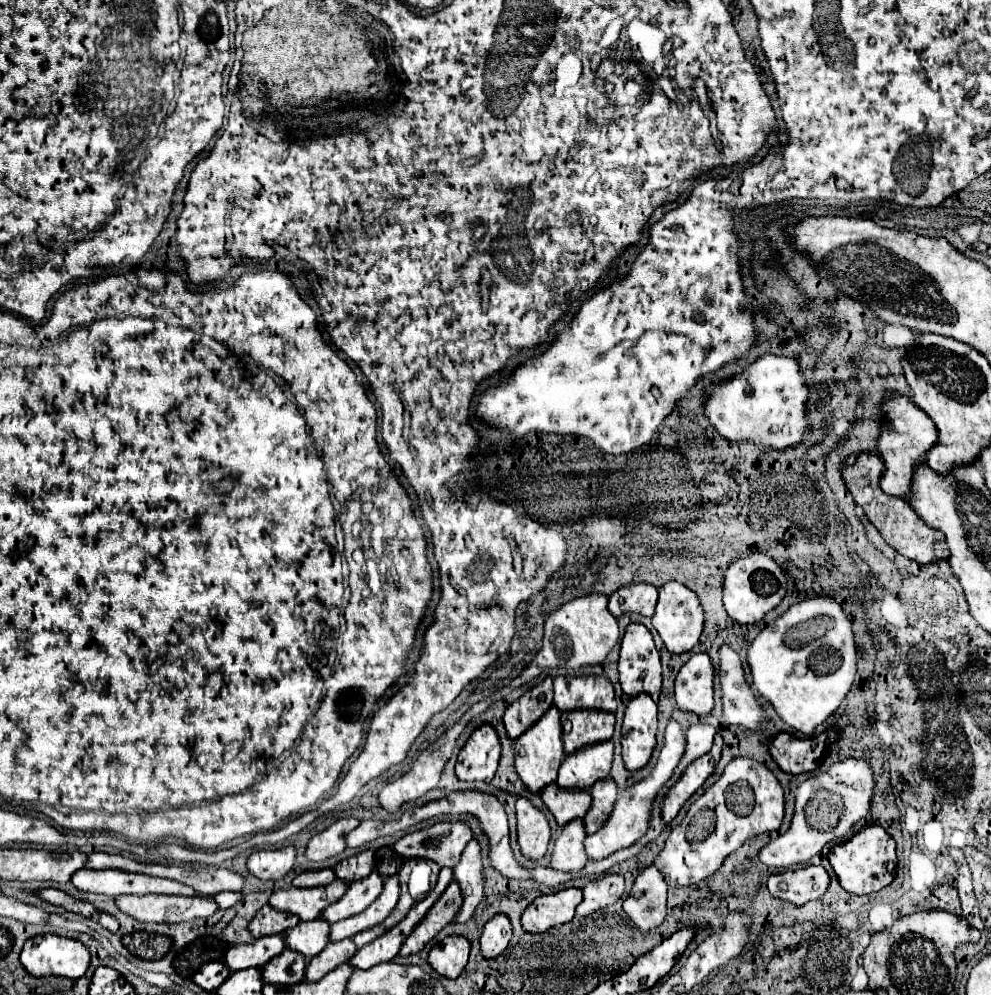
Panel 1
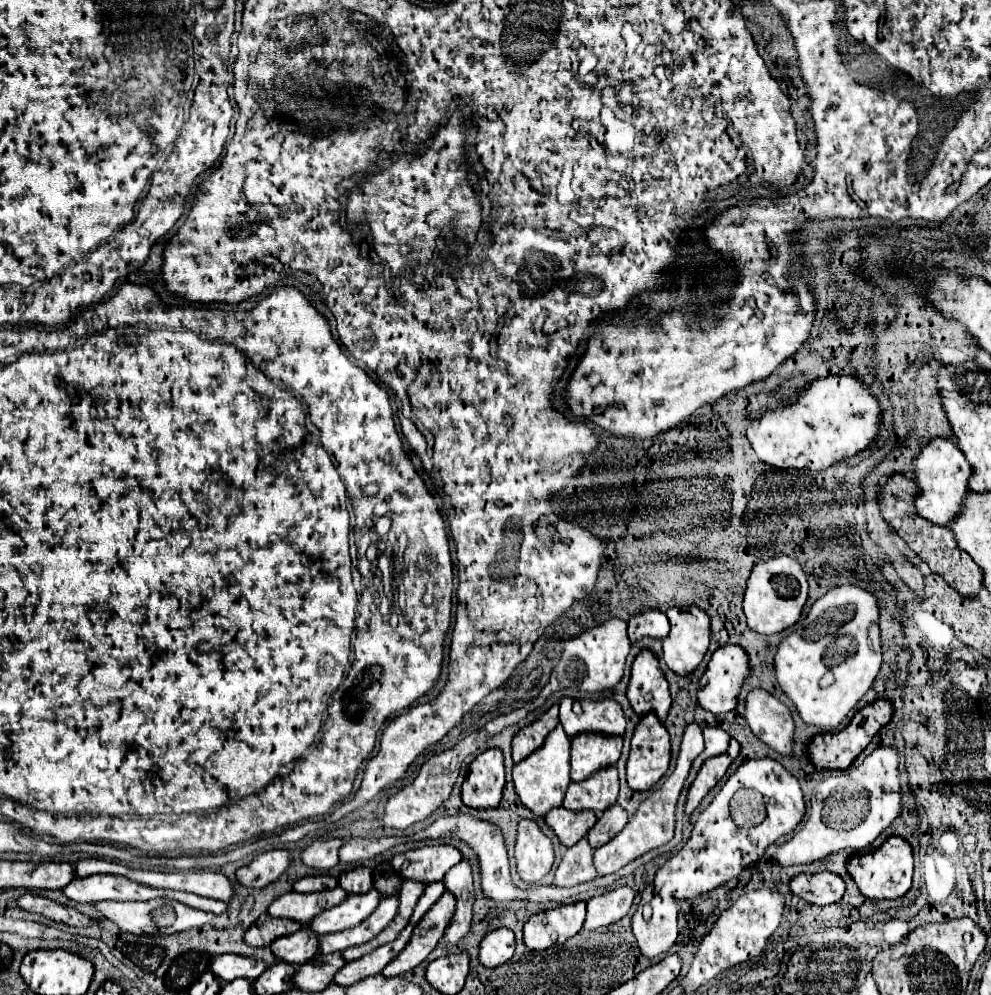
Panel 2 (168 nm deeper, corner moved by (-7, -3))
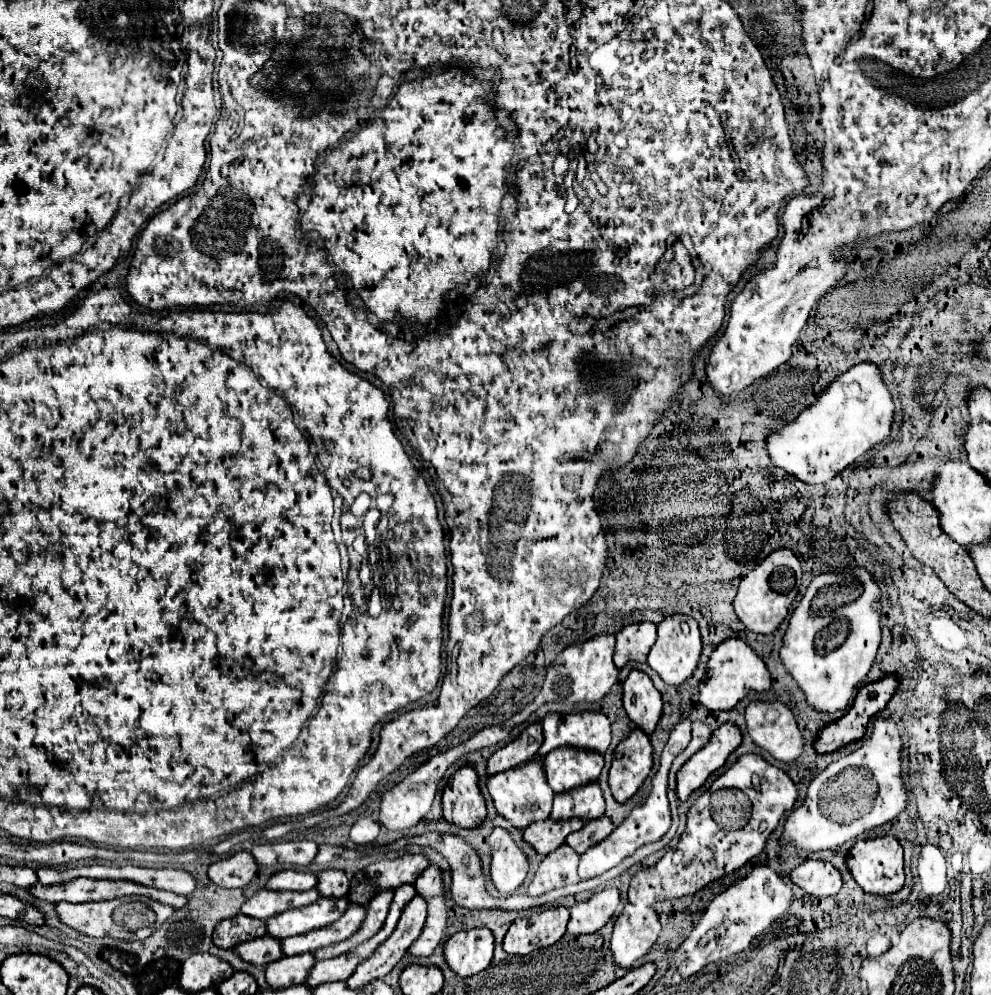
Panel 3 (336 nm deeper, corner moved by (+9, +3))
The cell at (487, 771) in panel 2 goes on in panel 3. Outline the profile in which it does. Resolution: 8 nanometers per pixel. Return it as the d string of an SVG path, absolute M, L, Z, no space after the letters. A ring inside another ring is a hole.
M472 766L460 768L444 786L442 818L460 828L478 828L486 820L486 806Z

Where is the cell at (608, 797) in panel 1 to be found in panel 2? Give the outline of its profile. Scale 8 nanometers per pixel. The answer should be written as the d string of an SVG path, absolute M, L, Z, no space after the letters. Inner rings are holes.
M612 804L608 810L604 810L600 814L600 818L596 820L596 824L588 830L588 842L592 848L598 848L602 844L606 844L610 838L614 838L622 826L628 822L628 814L620 804Z

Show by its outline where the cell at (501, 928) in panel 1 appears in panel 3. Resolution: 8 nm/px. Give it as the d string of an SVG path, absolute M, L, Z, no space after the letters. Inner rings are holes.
M488 928L460 930L444 942L446 964L460 978L470 978L488 968L494 954L494 936Z

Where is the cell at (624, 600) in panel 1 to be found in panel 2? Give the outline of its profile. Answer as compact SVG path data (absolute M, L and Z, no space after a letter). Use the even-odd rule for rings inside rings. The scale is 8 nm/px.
M646 608L628 618L628 636L632 642L636 642L642 636L664 638L664 634L668 634L668 630L670 630L670 622L668 622L666 614L658 608Z

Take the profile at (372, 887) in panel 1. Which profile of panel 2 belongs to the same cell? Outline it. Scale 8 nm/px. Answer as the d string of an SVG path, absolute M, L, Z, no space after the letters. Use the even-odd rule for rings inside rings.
M374 888L366 894L348 894L348 898L340 906L332 910L324 910L324 914L318 914L310 922L310 928L316 934L328 934L328 932L354 928L376 910L380 900L382 900L382 894L376 892Z

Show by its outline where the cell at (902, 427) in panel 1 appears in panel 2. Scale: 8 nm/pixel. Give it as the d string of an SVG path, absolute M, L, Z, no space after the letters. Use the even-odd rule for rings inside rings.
M938 436L930 438L924 446L920 446L920 452L914 456L912 466L914 466L914 482L918 486L918 494L914 496L916 512L934 524L948 526L952 518L960 512L962 496L968 492L966 480L972 468L968 466L964 454L958 450L952 438Z

